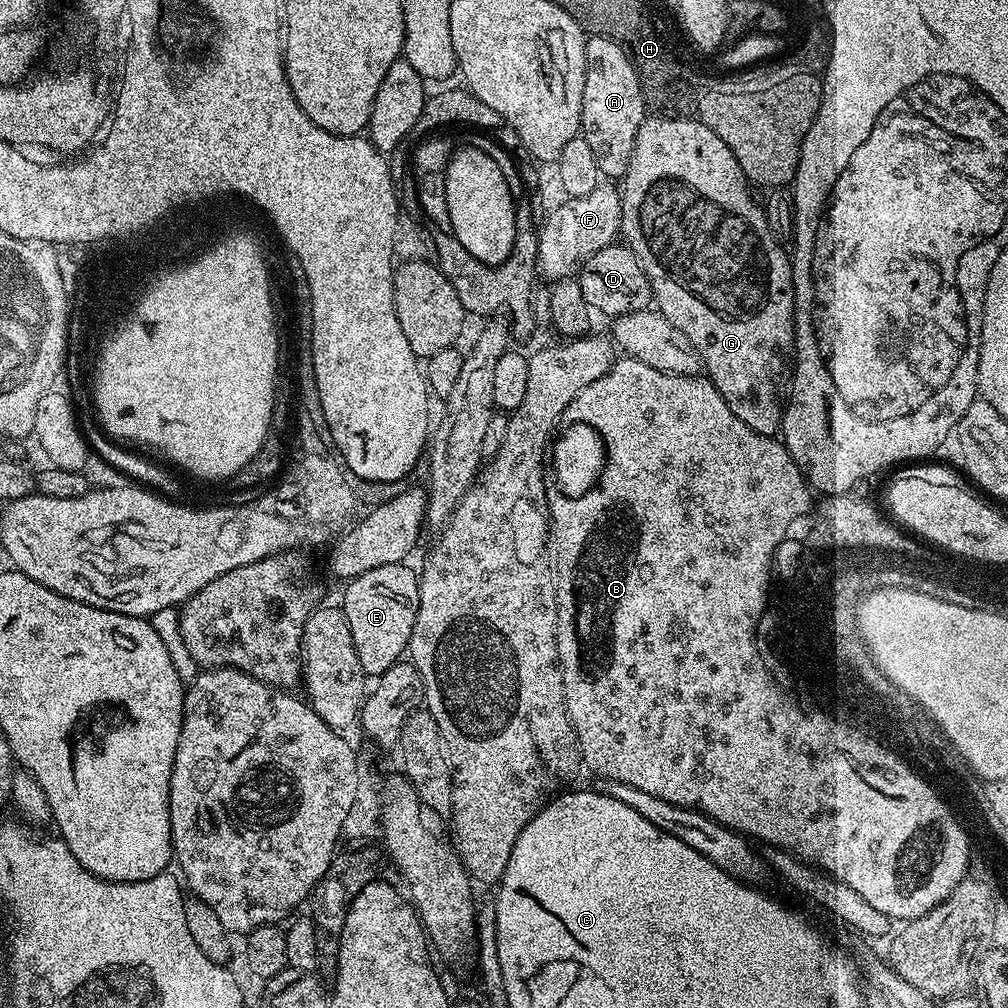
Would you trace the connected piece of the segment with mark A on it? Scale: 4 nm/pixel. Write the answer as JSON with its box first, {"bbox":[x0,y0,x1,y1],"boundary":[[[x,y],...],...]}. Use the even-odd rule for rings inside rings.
{"bbox":[580,35,640,178],"boundary":[[[589,35],[584,42],[586,70],[582,86],[580,130],[590,145],[601,177],[623,178],[630,166],[632,136],[640,120],[640,97],[635,76],[622,55],[622,46],[610,37]]]}

